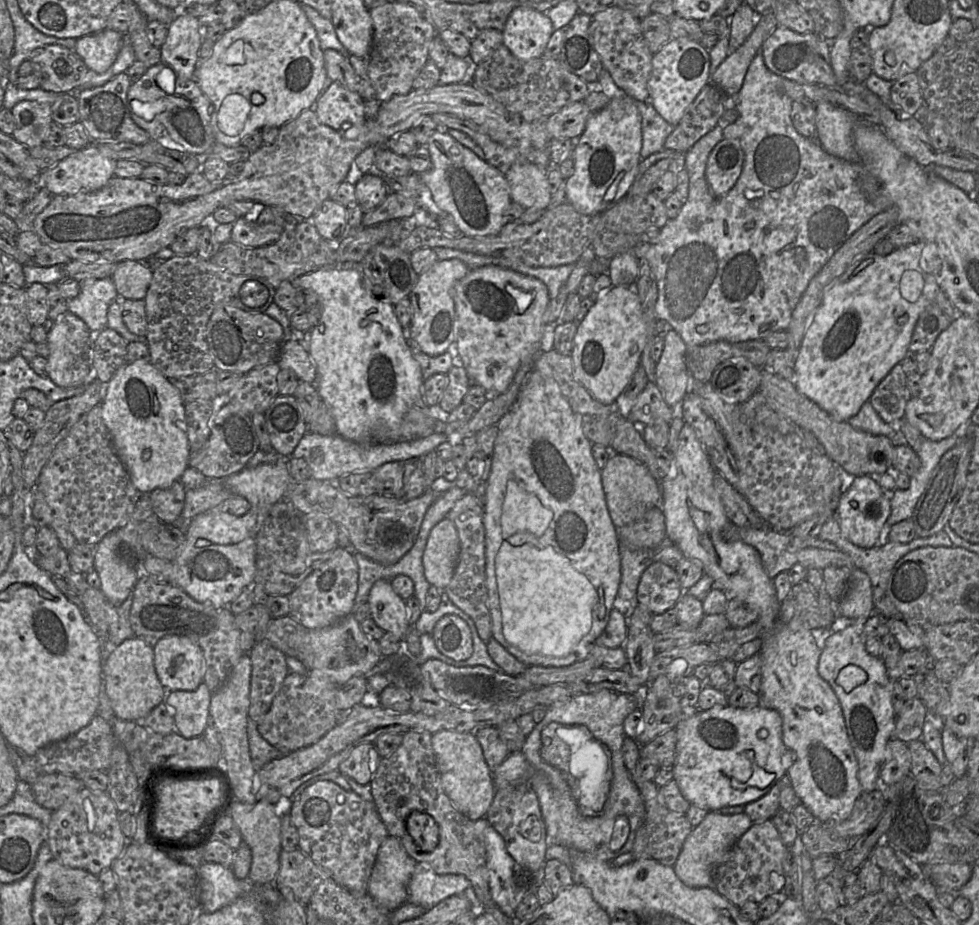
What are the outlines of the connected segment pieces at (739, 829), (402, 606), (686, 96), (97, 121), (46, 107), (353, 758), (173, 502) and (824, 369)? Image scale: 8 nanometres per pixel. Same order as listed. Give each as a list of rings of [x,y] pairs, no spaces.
[[[715,811],[707,812],[701,823],[692,828],[683,844],[673,866],[676,876],[688,887],[714,889],[715,868],[725,860],[731,847],[752,824],[753,822],[745,813],[724,815]]]
[[[380,579],[372,586],[368,604],[370,615],[385,632],[403,640],[411,628],[406,601],[393,590],[390,581]]]
[[[672,38],[652,57],[652,70],[648,80],[650,102],[669,124],[677,126],[686,109],[705,85],[711,82],[709,51],[700,42],[688,38]]]
[[[123,72],[116,75],[102,86],[79,92],[77,95],[79,122],[84,125],[85,130],[92,141],[118,141],[130,142],[134,144],[145,144],[150,141],[148,133],[142,128],[138,127],[130,115],[127,94],[131,83],[132,82],[127,73]]]
[[[24,100],[11,110],[15,119],[12,137],[28,148],[45,144],[52,122],[51,105],[36,101]]]
[[[363,743],[356,746],[340,763],[338,771],[360,785],[367,785],[375,775],[380,759],[374,743]]]
[[[180,481],[168,488],[157,488],[149,492],[153,511],[158,518],[166,523],[179,519],[185,502],[186,489]]]
[[[917,241],[885,256],[873,251],[857,257],[825,291],[797,353],[794,384],[801,394],[833,418],[847,421],[869,401],[878,384],[905,357],[920,314],[935,302],[941,291],[935,276],[921,267],[920,258],[925,246],[925,242]]]

